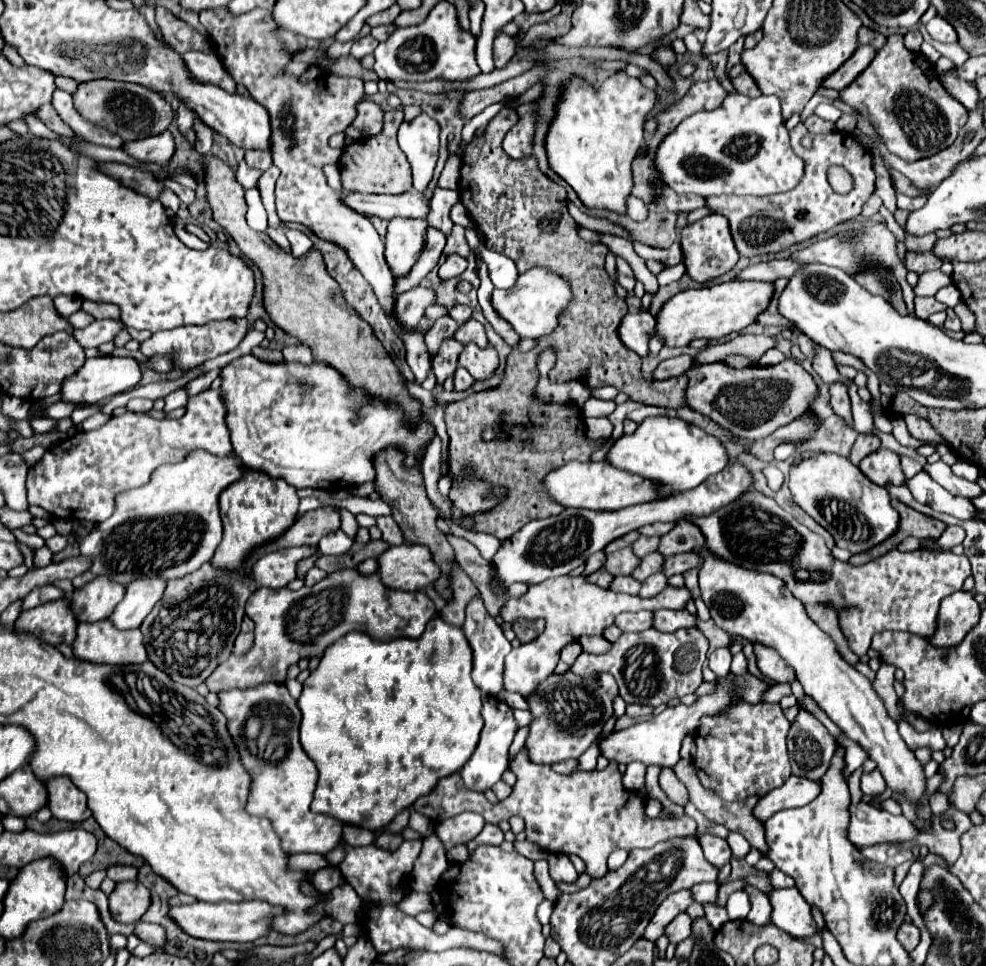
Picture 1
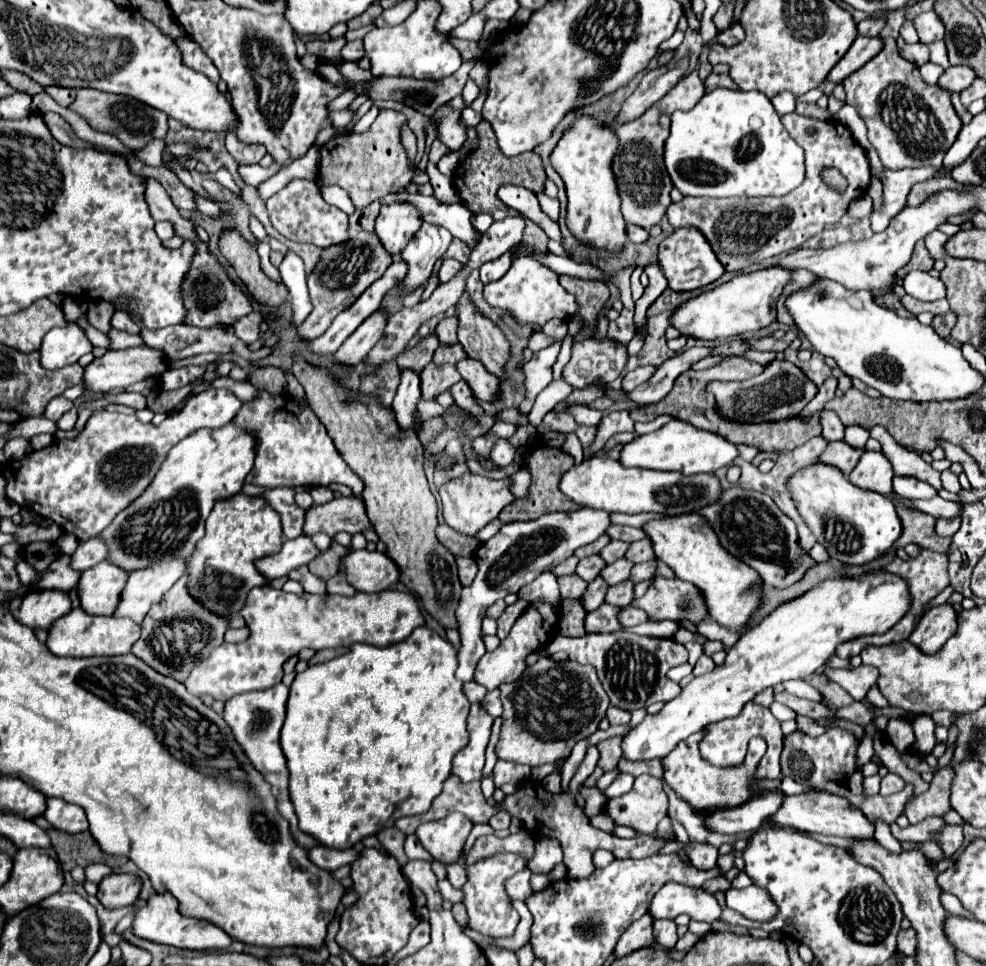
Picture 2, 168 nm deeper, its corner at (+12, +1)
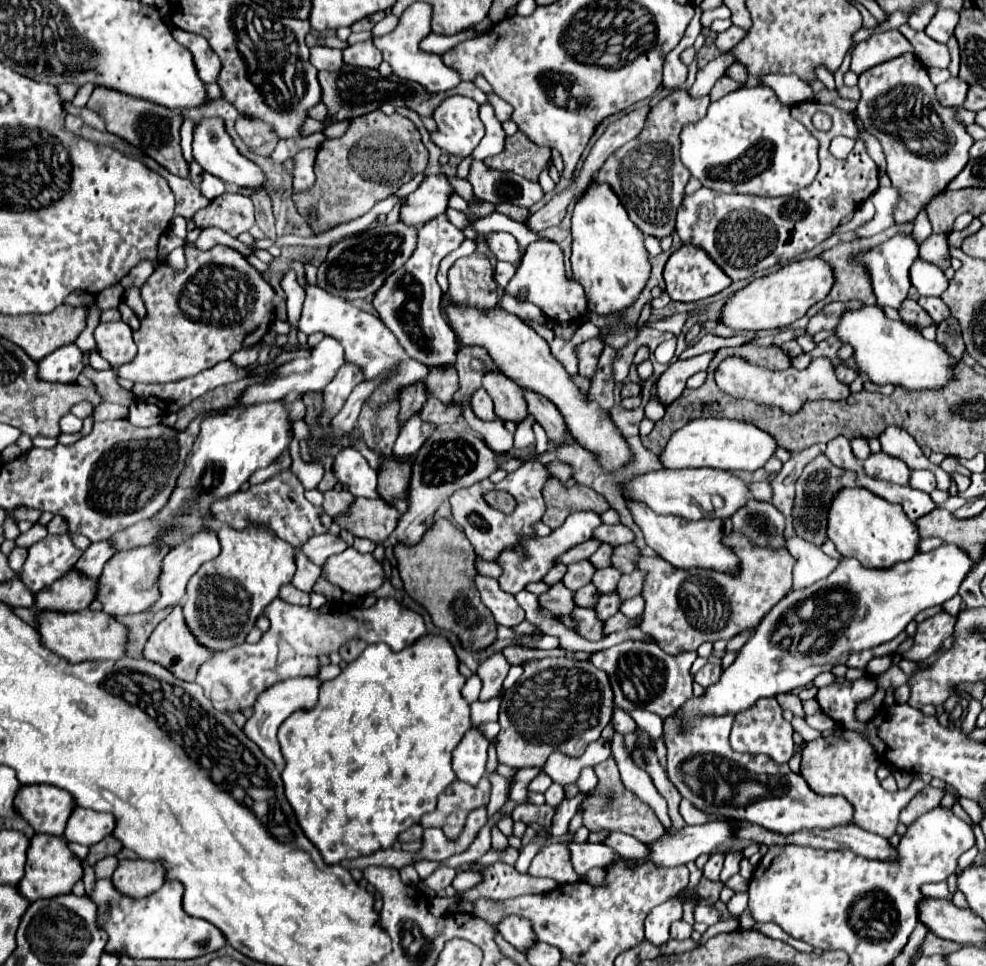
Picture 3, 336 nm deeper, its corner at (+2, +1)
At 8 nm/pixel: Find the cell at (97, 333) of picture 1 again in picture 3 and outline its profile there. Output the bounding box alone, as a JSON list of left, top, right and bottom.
[38,345,82,383]

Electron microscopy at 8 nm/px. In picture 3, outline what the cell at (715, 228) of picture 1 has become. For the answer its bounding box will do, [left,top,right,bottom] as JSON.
[664,245,732,303]

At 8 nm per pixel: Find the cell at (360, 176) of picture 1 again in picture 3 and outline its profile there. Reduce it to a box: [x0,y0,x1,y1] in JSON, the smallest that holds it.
[292,109,428,235]

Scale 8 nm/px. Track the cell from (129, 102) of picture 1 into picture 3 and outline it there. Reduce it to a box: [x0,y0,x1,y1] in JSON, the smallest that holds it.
[88,87,190,177]

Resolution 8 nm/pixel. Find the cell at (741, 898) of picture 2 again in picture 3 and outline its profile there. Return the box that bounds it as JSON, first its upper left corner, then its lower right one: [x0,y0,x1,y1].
[726,893,748,917]

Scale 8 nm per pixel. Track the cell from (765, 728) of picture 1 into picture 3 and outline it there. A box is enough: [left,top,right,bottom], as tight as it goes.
[730,699,794,763]

